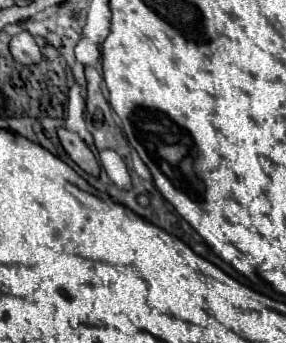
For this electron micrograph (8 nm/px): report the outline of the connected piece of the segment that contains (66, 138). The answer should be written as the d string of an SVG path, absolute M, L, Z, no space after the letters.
M58 129L58 137L60 137L60 143L64 147L64 151L68 153L68 157L82 169L86 171L88 175L92 177L98 177L100 175L100 165L94 157L94 153L88 149L88 145L78 137L78 133L72 133L68 129Z

